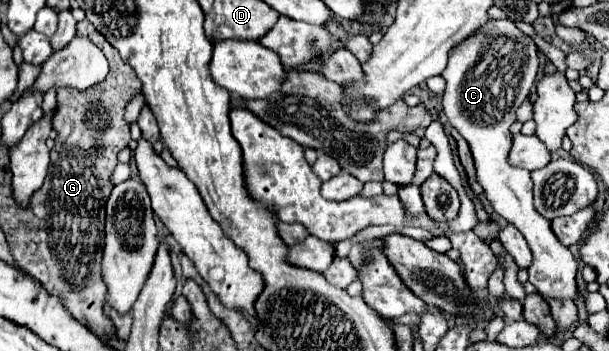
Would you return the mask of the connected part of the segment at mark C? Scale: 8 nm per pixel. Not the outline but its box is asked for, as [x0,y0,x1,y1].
[440,19,576,299]

